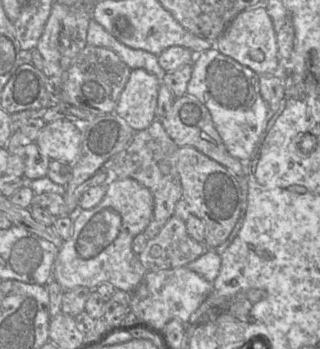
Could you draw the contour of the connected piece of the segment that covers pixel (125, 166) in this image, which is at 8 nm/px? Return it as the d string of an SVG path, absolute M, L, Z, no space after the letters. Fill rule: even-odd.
M154 120L147 128L135 132L130 143L109 164L112 178L134 179L149 189L154 198L150 223L143 233L147 239L156 236L165 223L174 215L175 205L182 198L182 185L177 170L179 147L166 133L161 120Z

